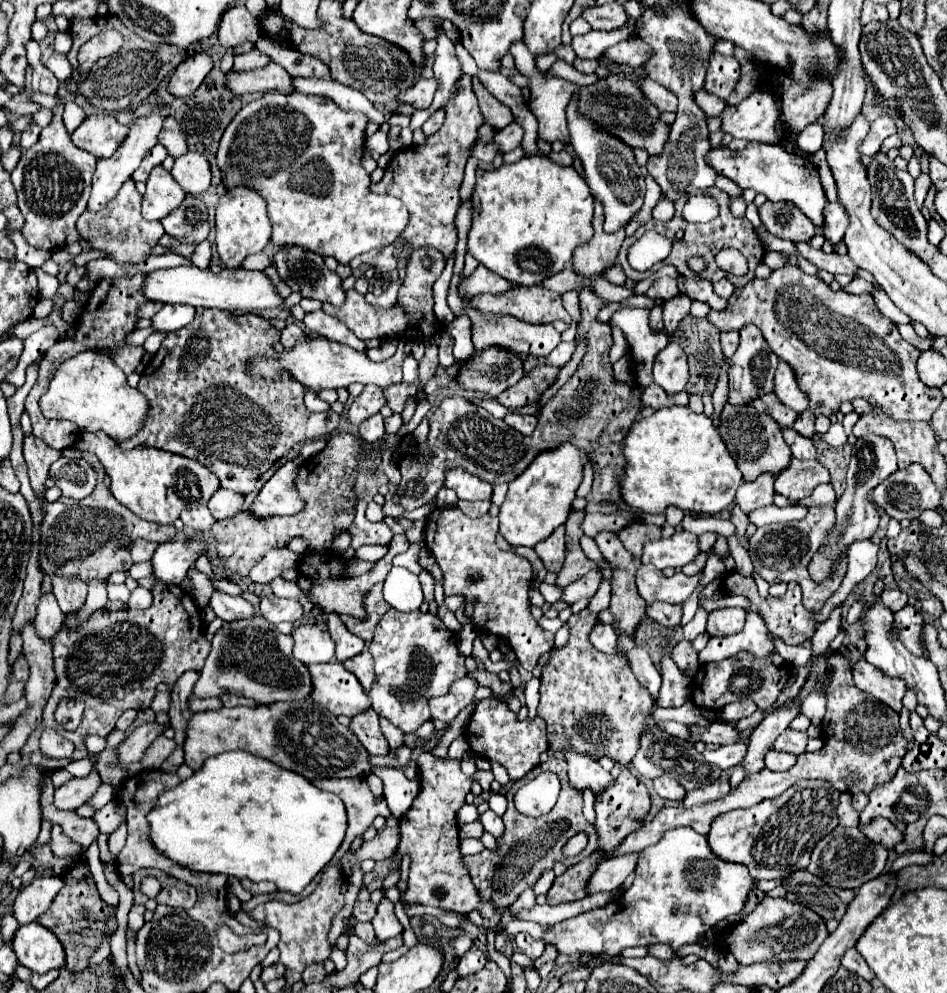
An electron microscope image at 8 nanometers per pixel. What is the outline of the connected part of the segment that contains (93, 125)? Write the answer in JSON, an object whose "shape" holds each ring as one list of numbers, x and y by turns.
{"shape":[[92,114,72,132,76,146,94,154,96,158,108,158,128,136,128,126,122,126,110,114]]}

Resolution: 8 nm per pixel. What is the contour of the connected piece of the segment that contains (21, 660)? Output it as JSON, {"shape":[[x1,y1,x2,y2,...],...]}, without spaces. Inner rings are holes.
{"shape":[[22,654,14,662,14,678,24,680,24,682,28,680,28,662,26,662,26,658]]}

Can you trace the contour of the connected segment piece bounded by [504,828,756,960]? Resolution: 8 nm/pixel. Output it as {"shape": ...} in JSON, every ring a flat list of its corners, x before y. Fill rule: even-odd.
{"shape":[[672,828,658,844,640,852,634,884,612,904,546,928,538,922,514,920,504,930,512,936,526,932,544,944,556,946,560,954,592,956,598,960,616,960,622,956,622,950,634,946,668,944,672,950,678,950,686,944,696,944,716,922,742,912,754,886,756,880,748,868,718,858,706,836,692,832,692,828]]}

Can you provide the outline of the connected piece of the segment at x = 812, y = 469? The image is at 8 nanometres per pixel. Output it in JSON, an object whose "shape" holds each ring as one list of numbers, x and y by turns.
{"shape":[[792,458,788,468,784,468,776,476,774,488,778,494,782,494,786,498,802,500,802,498,810,496,812,490,822,482,830,482,830,474,818,460]]}

